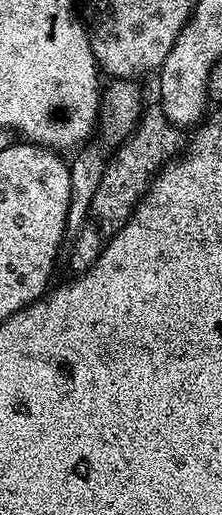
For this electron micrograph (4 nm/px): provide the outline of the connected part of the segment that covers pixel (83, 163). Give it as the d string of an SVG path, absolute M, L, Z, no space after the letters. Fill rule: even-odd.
M114 79L109 82L102 91L102 104L96 126L95 143L85 144L77 150L74 161L69 162L70 167L70 202L68 203L68 219L66 220L66 237L73 239L82 228L88 225L91 216L90 208L92 199L96 195L96 187L100 187L100 179L104 179L106 163L112 151L117 150L119 145L130 140L134 130L138 127L138 121L142 118L144 100L142 101L142 89L137 80Z

